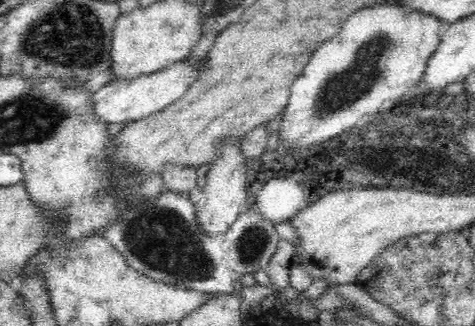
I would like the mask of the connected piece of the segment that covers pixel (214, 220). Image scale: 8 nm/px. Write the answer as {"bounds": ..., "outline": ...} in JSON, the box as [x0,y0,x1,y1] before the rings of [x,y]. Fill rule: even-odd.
{"bounds":[194,139,246,236],"outline":[[[240,139],[224,143],[217,150],[216,159],[211,162],[211,168],[206,175],[205,186],[201,189],[201,198],[194,205],[194,216],[198,222],[198,228],[208,234],[215,236],[226,233],[241,214],[242,206],[246,203],[246,157],[242,156],[239,147]]]}

